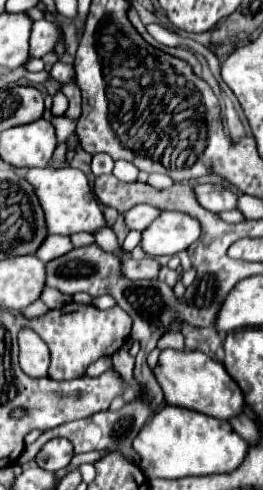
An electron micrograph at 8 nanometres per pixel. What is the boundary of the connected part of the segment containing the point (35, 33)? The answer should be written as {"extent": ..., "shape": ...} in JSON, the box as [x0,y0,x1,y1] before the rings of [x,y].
{"extent":[29,20,59,58],"shape":[[[37,20],[33,22],[31,40],[29,40],[29,56],[31,58],[43,58],[47,52],[55,48],[59,40],[57,26],[49,20]]]}

